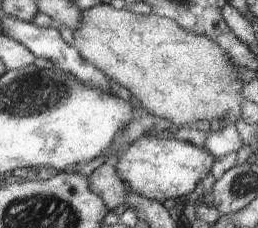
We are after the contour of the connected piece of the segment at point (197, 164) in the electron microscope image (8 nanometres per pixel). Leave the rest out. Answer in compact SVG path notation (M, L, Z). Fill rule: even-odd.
M155 132L138 137L125 149L121 150L119 160L114 160L119 178L129 185L131 190L145 198L160 203L174 199L176 202L188 198L196 190L202 178L210 172L216 156L209 152L208 147L196 148L188 142L173 137L160 138Z

